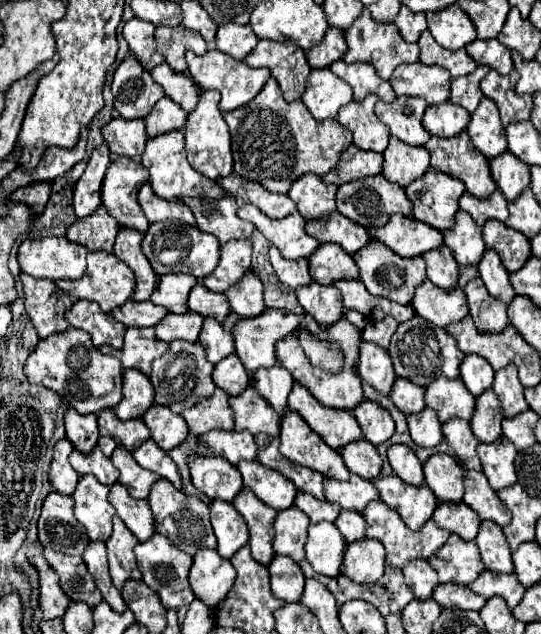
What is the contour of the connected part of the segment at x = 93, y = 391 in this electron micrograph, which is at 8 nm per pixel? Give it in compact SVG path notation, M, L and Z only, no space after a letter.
M66 329L60 335L40 339L34 353L24 365L30 383L44 385L62 395L78 413L98 413L112 409L122 401L122 365L112 355L100 353L88 333Z

